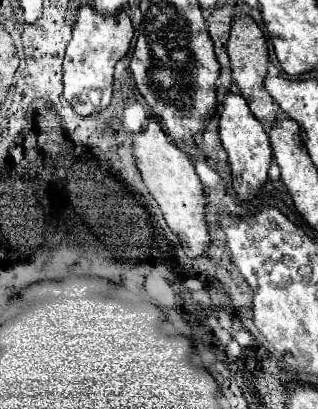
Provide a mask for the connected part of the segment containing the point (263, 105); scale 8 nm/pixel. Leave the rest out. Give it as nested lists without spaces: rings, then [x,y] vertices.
[[[248,16],[236,18],[232,22],[232,32],[230,32],[230,40],[226,48],[228,48],[228,56],[232,64],[232,80],[240,88],[242,98],[248,102],[252,114],[264,124],[274,122],[278,118],[280,108],[264,88],[264,78],[268,74],[268,44],[266,44],[264,32],[258,28],[258,24],[252,18]]]

